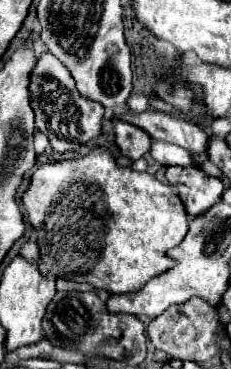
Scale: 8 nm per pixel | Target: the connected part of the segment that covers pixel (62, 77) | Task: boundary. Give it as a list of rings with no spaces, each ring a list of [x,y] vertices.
[[[43,53],[31,73],[31,107],[35,111],[37,131],[47,135],[53,151],[59,155],[73,153],[73,143],[85,145],[101,135],[103,107],[79,97],[71,73],[67,73],[61,61],[57,61],[57,57],[51,57],[51,53]]]

